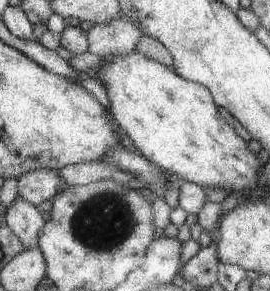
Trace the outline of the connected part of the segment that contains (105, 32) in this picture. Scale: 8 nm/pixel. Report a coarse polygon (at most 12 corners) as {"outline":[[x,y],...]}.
{"outline":[[129,19],[88,30],[88,52],[128,53],[143,36]]}

